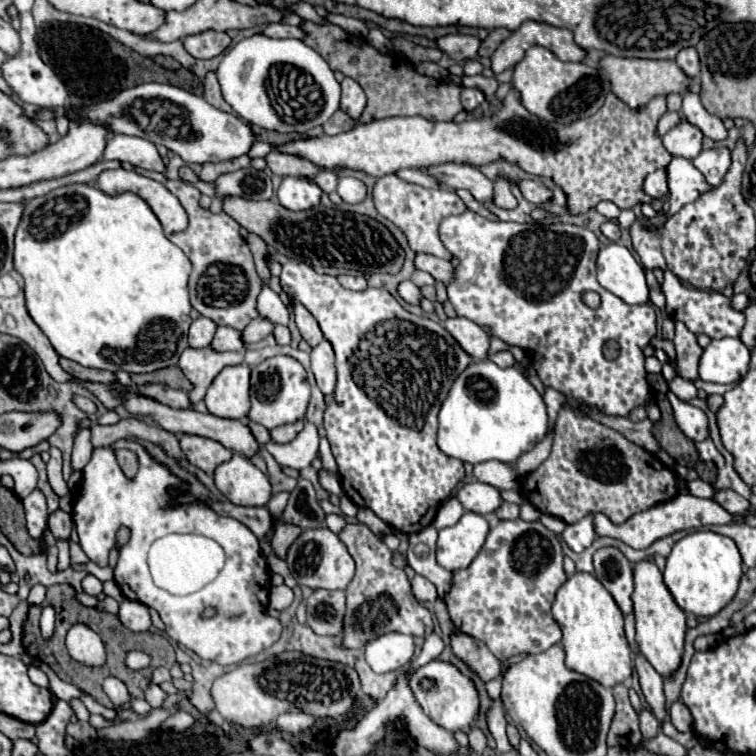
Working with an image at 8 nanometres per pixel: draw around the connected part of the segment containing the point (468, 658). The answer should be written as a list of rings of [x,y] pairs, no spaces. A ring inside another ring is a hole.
[[[453,633],[451,635],[451,651],[471,671],[475,671],[483,683],[497,679],[501,675],[499,659],[495,655],[491,655],[491,651],[487,651],[485,643],[479,643],[479,639],[471,639],[471,635]]]

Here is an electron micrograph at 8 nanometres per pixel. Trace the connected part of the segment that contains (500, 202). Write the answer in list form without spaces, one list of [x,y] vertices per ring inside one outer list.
[[[497,179],[493,183],[493,203],[497,207],[503,207],[503,209],[513,209],[517,205],[511,189],[509,189],[509,181],[505,179]]]

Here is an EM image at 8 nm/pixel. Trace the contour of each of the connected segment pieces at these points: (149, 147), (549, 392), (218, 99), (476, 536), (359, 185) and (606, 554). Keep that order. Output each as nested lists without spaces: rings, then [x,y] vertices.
[[[111,135],[103,151],[103,159],[119,159],[133,167],[151,169],[165,173],[165,165],[157,153],[157,147],[141,137],[131,135]]]
[[[545,387],[543,399],[545,399],[549,419],[549,433],[553,430],[555,425],[555,417],[557,417],[557,413],[559,413],[559,409],[561,409],[561,407],[567,403],[567,399],[565,399],[565,395],[563,395],[561,391],[557,391],[557,389],[551,389],[551,387]]]
[[[207,73],[207,77],[205,77],[205,101],[207,103],[211,103],[213,107],[217,107],[219,111],[225,111],[225,113],[231,113],[233,109],[231,109],[231,105],[223,99],[223,93],[221,93],[221,87],[219,87],[219,81],[217,81],[217,77],[215,77],[215,73]]]
[[[465,511],[453,525],[439,531],[437,563],[447,571],[465,569],[471,565],[489,533],[489,523],[483,515]]]
[[[341,177],[339,185],[337,185],[337,193],[341,195],[341,199],[345,203],[361,203],[367,197],[367,187],[363,181],[355,179],[355,177]]]
[[[605,547],[605,549],[599,549],[595,553],[593,565],[595,565],[595,577],[613,595],[621,613],[629,615],[633,611],[633,603],[631,603],[631,591],[633,591],[631,563],[627,559],[623,559],[619,549]]]

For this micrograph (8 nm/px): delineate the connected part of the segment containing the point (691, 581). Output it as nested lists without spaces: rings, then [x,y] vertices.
[[[693,531],[679,539],[669,553],[663,583],[685,613],[693,613],[695,617],[711,617],[735,597],[741,575],[741,555],[729,537],[713,531]]]

